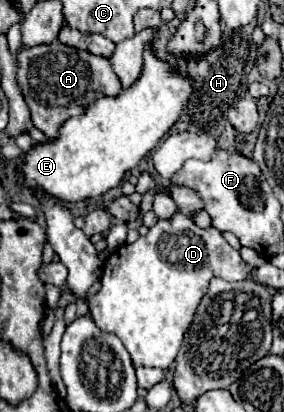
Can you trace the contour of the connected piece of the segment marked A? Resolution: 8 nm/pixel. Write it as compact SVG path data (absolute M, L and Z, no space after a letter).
M58 40L34 48L22 48L16 60L16 82L30 108L32 124L48 138L56 138L58 126L66 118L84 112L92 100L100 96L116 96L122 92L120 80L116 80L108 58L76 50Z

